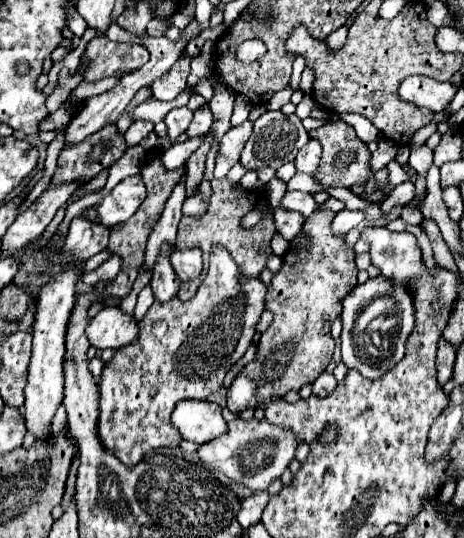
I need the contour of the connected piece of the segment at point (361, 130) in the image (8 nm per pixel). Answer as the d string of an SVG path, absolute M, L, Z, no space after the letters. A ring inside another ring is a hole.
M342 112L342 114L336 114L340 120L344 120L344 122L350 122L352 126L354 126L354 130L356 130L356 134L368 144L368 142L372 142L372 140L376 140L376 138L380 138L380 134L378 134L378 130L372 126L372 122L368 120L368 118L364 118L364 116L360 116L360 114L354 114L354 112Z

